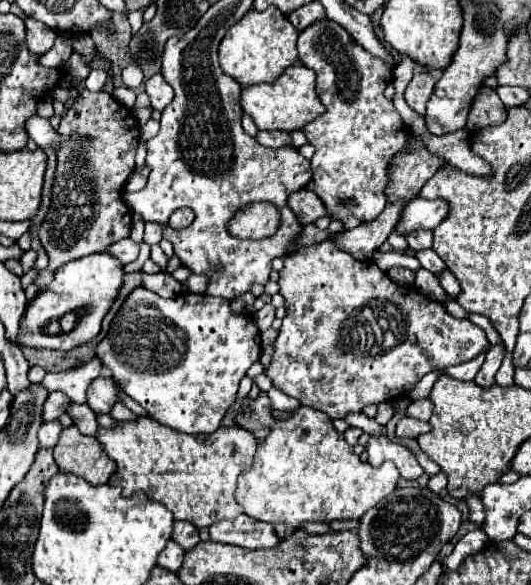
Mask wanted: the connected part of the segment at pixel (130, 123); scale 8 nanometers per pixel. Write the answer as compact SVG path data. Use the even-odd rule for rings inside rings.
M83 91L75 99L69 113L61 119L57 133L63 137L87 135L89 143L87 143L87 149L81 149L81 145L73 143L73 139L71 139L71 143L65 143L55 149L57 151L57 171L55 171L55 181L53 181L53 189L51 189L51 207L39 227L39 241L45 249L45 253L49 255L47 269L39 271L39 275L33 281L39 287L39 291L49 285L55 271L59 267L63 267L65 263L81 259L91 253L105 251L109 245L129 237L131 223L133 223L129 219L131 209L123 201L123 185L129 179L129 175L135 171L135 151L139 145L139 123L135 119L133 111L127 107L121 107L121 103L117 103L109 93Z

